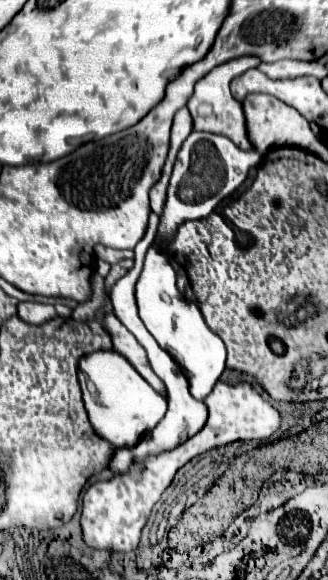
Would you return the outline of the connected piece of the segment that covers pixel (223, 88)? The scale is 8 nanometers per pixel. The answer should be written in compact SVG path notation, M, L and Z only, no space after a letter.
M240 56L234 60L228 60L220 66L216 66L210 74L206 74L202 80L198 80L194 96L190 96L188 100L188 108L194 116L194 124L196 130L204 130L204 132L218 132L222 136L230 136L230 140L234 140L234 144L238 144L242 150L254 150L252 142L248 138L248 128L246 128L246 118L244 118L244 108L242 102L238 102L232 94L228 84L242 72L246 72L250 66L258 66L262 60L258 56Z

